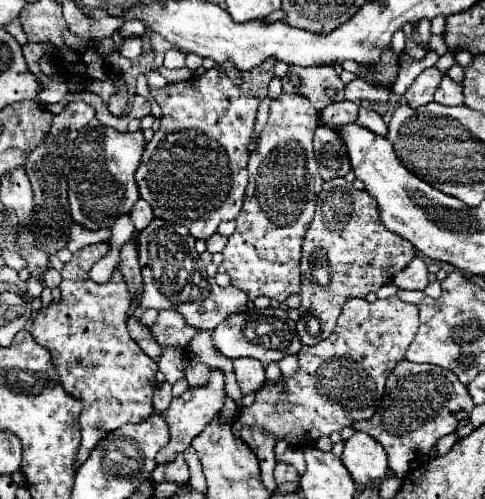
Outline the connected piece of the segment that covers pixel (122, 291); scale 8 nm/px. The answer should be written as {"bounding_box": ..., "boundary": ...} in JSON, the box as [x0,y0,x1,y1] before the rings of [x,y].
{"bounding_box":[30,243,156,467],"boundary":[[[96,243],[72,253],[72,259],[62,269],[60,303],[52,303],[46,311],[40,311],[30,329],[36,343],[50,351],[64,391],[82,403],[82,443],[76,467],[86,461],[90,451],[108,431],[118,429],[124,423],[144,421],[152,413],[152,393],[156,387],[156,361],[152,361],[126,331],[130,295],[124,277],[120,271],[114,271],[106,285],[96,285],[88,277],[90,267],[104,257],[108,249],[106,243]]]}

